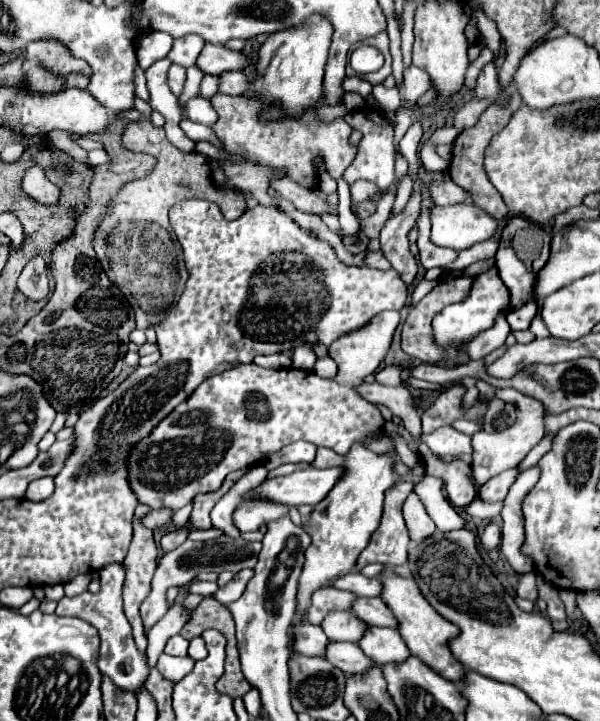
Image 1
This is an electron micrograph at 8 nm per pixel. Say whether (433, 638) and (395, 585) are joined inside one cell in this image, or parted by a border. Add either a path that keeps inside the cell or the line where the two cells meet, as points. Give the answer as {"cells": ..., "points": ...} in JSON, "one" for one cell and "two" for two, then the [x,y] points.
{"cells":"one","points":[[412,608]]}

